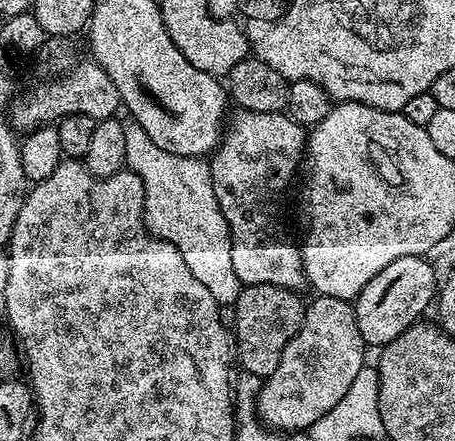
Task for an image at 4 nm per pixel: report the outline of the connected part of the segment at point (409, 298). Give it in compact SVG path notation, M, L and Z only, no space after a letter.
M416 255L415 257L399 257L383 269L367 285L353 303L355 321L359 321L359 333L370 348L380 349L387 346L399 333L406 331L411 324L418 322L425 310L430 310L439 290L439 271L429 259Z

